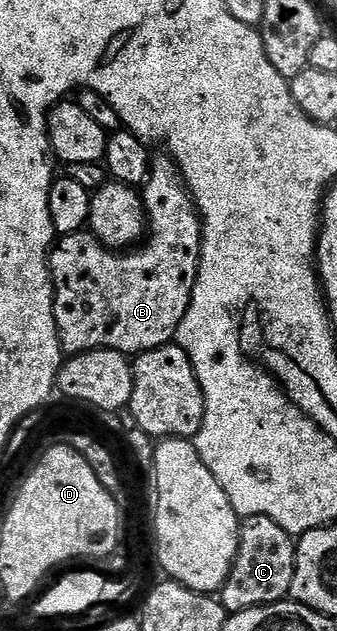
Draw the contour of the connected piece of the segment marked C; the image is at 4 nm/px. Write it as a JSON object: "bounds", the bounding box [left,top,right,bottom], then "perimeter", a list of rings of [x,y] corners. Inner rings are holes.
{"bounds":[218,515,296,615],"perimeter":[[[266,515],[243,518],[240,527],[238,555],[218,600],[229,615],[250,611],[254,607],[273,605],[291,594],[296,574],[296,541],[274,519]]]}

